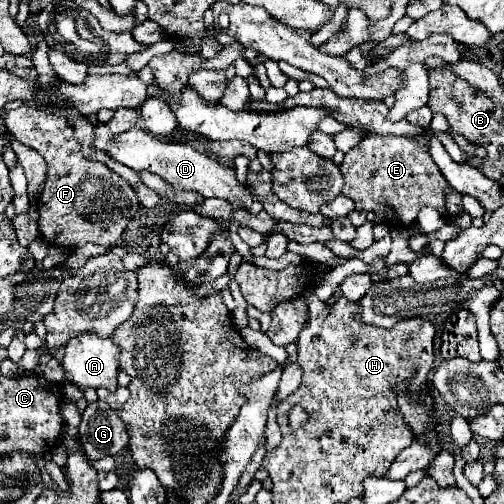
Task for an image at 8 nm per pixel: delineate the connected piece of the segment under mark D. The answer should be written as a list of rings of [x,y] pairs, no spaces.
[[[96,124],[96,142],[100,150],[110,154],[114,160],[126,164],[132,170],[148,170],[152,174],[158,174],[164,182],[168,182],[174,190],[188,190],[196,192],[202,198],[222,198],[226,202],[238,204],[244,210],[250,210],[252,206],[252,194],[246,186],[242,186],[236,178],[236,170],[232,166],[226,166],[190,144],[180,144],[180,142],[164,142],[140,128],[130,128],[128,132],[122,132],[114,136],[104,124]]]

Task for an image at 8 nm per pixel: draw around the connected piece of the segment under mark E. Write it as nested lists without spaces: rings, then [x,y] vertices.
[[[368,134],[356,148],[346,152],[340,170],[344,174],[342,196],[352,198],[358,210],[388,216],[384,220],[394,226],[410,226],[424,206],[436,208],[446,222],[454,222],[462,214],[462,196],[448,188],[432,156],[428,156],[428,140]]]

